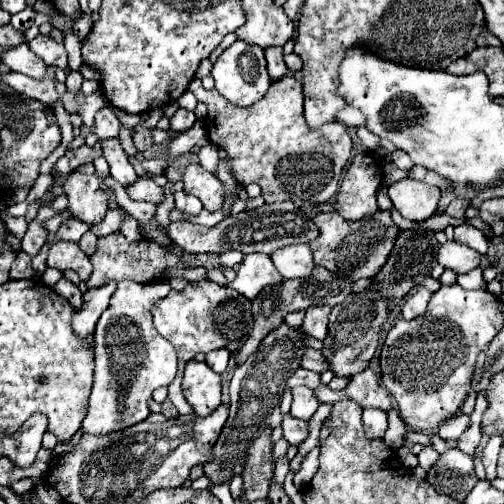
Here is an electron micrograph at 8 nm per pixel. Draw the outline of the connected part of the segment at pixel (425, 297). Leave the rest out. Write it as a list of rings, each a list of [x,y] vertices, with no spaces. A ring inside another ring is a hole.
[[[419,288],[413,296],[409,296],[401,308],[401,316],[405,320],[413,320],[417,316],[421,316],[429,304],[429,298],[431,298],[431,292],[425,290],[425,288]]]

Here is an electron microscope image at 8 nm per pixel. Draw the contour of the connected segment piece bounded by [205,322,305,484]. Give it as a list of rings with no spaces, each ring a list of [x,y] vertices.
[[[283,322],[279,328],[269,332],[265,340],[259,344],[257,352],[251,354],[245,362],[245,366],[235,368],[229,394],[231,394],[231,408],[229,418],[225,422],[225,428],[215,444],[215,456],[209,464],[205,464],[205,476],[213,484],[229,482],[233,474],[241,474],[247,448],[251,442],[267,428],[275,428],[281,424],[281,396],[277,396],[277,388],[285,388],[287,378],[301,366],[303,356],[303,332],[301,328],[291,328],[287,322]]]

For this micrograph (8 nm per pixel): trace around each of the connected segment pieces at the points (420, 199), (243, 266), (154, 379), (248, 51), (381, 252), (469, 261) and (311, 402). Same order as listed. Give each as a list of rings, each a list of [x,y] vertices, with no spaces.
[[[405,178],[389,186],[389,198],[403,218],[423,222],[435,214],[441,190],[437,186]]]
[[[247,254],[239,264],[237,278],[229,284],[233,290],[253,300],[267,286],[281,284],[281,276],[267,254]]]
[[[123,280],[117,284],[107,312],[99,318],[95,330],[95,382],[89,398],[89,412],[81,430],[85,434],[107,434],[125,430],[149,416],[149,400],[155,388],[169,386],[177,372],[173,346],[155,330],[151,308],[157,298],[171,292],[167,280],[155,284],[137,284]]]
[[[243,40],[233,42],[217,60],[213,66],[213,78],[215,78],[215,90],[227,98],[229,102],[237,106],[251,106],[259,98],[265,96],[267,88],[271,86],[271,78],[267,74],[265,66],[265,54],[259,46],[249,46]]]
[[[377,210],[373,216],[365,216],[365,220],[355,220],[355,222],[341,218],[337,212],[317,214],[313,218],[313,222],[321,230],[321,236],[309,244],[315,264],[329,268],[331,272],[349,272],[351,280],[373,278],[383,268],[397,236],[399,236],[399,228],[391,220],[389,210],[385,210],[385,212]]]
[[[451,240],[451,242],[445,242],[439,248],[437,260],[439,260],[441,266],[451,268],[453,272],[465,274],[465,272],[469,272],[469,270],[473,270],[473,268],[477,268],[481,264],[481,254],[473,252],[465,244],[459,244],[459,242]]]
[[[305,386],[293,388],[293,404],[291,404],[291,416],[293,418],[309,420],[317,408],[319,408],[319,402],[317,402],[313,390],[309,390]]]

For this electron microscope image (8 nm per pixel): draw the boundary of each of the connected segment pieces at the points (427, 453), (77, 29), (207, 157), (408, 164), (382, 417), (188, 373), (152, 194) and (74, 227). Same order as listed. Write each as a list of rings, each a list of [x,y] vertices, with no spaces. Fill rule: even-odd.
[[[425,446],[425,448],[417,454],[417,458],[419,458],[419,466],[421,466],[423,470],[429,470],[429,468],[439,460],[439,452],[437,452],[433,446]]]
[[[83,14],[81,18],[77,18],[77,20],[75,20],[73,32],[75,32],[81,40],[85,40],[85,36],[91,32],[91,28],[93,28],[93,18],[91,18],[89,14]]]
[[[209,143],[201,148],[198,156],[200,157],[201,166],[208,172],[215,174],[216,166],[219,161],[218,147]]]
[[[395,150],[393,154],[391,154],[391,160],[399,166],[399,168],[403,168],[403,170],[411,170],[415,164],[413,164],[413,160],[409,158],[409,154],[407,152],[401,152],[401,150]]]
[[[377,408],[363,410],[363,424],[365,424],[365,434],[367,438],[383,438],[387,430],[387,414]]]
[[[191,360],[183,374],[183,394],[197,416],[209,416],[221,406],[221,378],[205,362]]]
[[[137,178],[133,184],[129,184],[127,194],[131,200],[147,200],[153,204],[163,200],[163,188],[159,188],[151,178]]]
[[[65,218],[61,228],[57,230],[55,238],[57,240],[67,240],[67,242],[79,242],[79,238],[89,230],[87,224],[79,222],[77,218]]]

